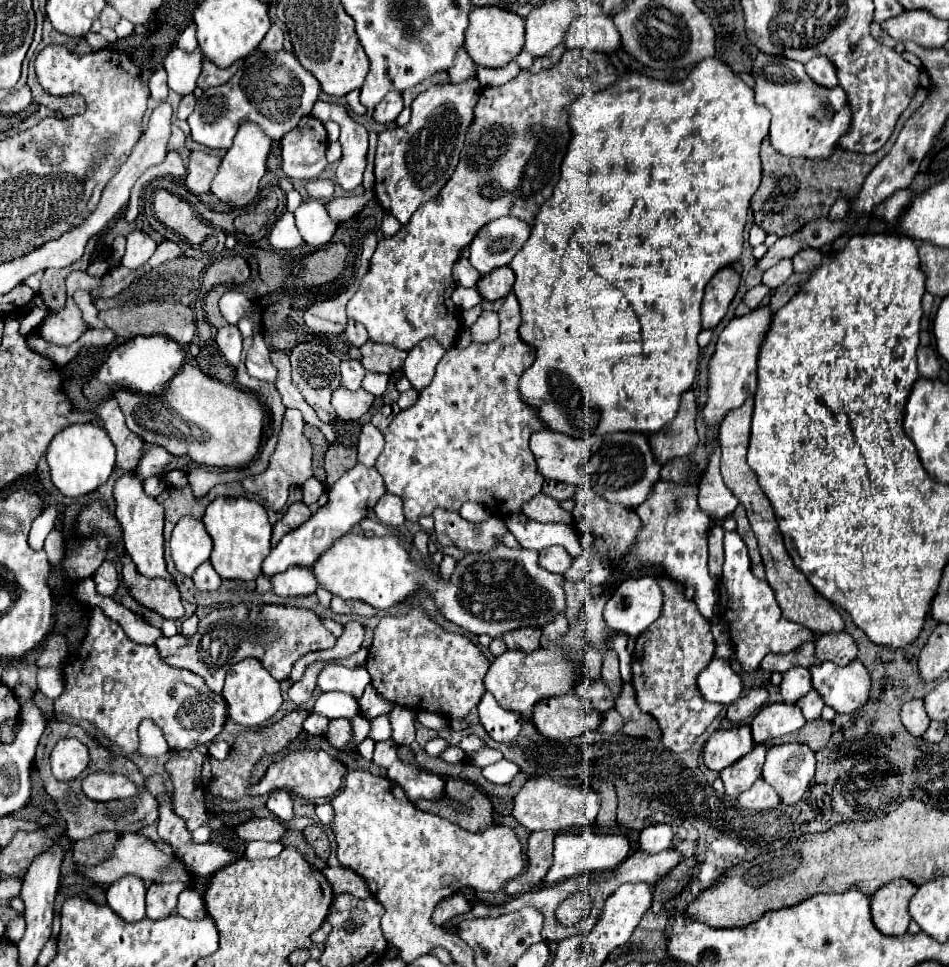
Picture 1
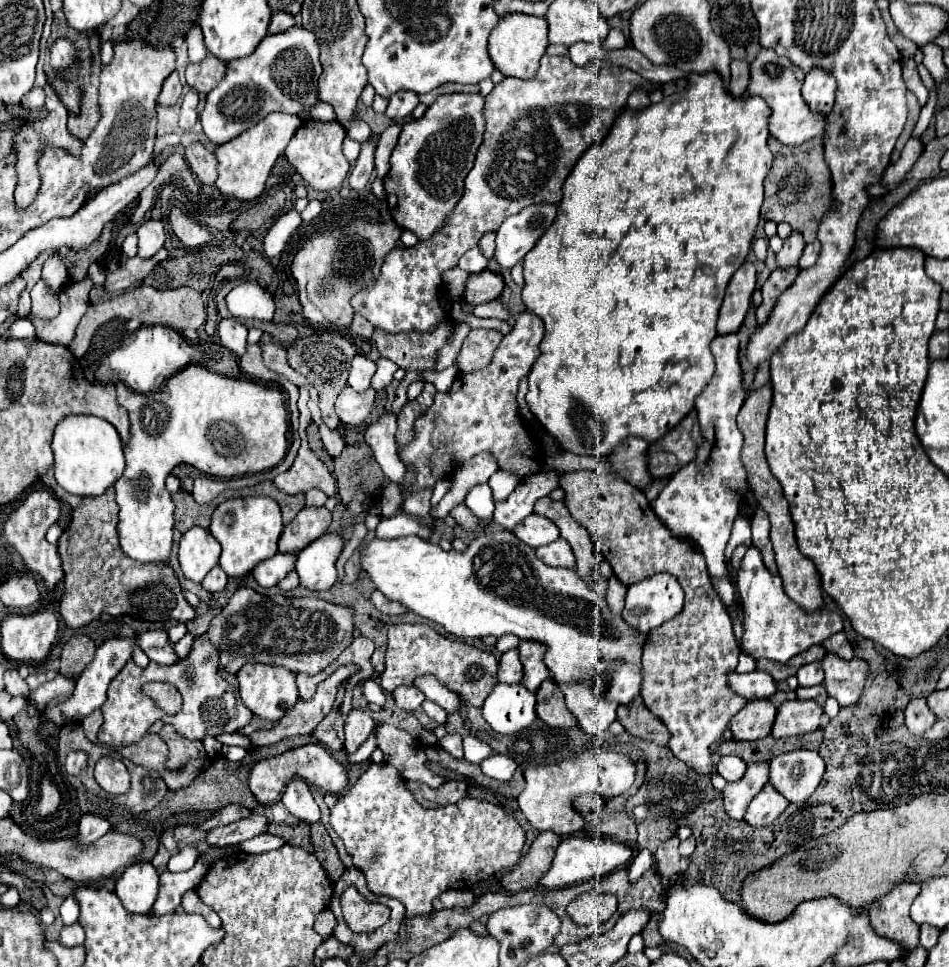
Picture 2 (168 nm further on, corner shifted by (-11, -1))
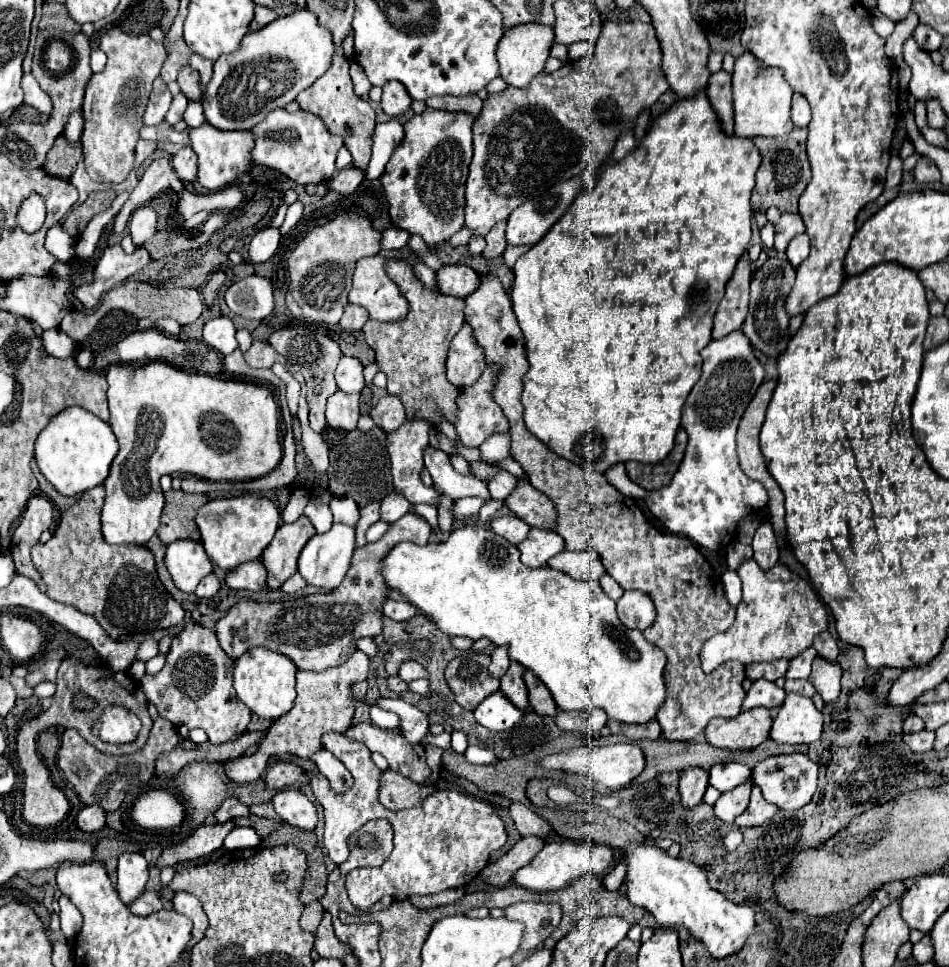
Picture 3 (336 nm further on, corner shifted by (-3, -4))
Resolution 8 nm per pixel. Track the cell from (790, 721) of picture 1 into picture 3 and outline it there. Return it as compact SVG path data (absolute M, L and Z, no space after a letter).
M786 694L778 716L772 722L770 738L780 744L812 744L822 732L822 712L814 708L812 698Z

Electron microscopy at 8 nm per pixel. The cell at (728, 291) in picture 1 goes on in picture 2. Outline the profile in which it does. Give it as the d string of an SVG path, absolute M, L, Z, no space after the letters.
M746 261L730 279L724 303L720 307L720 317L718 317L718 333L728 335L736 333L750 307L750 297L756 287L756 267L754 263Z

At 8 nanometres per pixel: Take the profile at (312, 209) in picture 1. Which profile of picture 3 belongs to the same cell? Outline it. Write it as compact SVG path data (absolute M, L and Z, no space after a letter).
M294 202L294 204L288 208L286 220L284 220L284 224L280 226L282 234L288 234L288 232L296 226L296 222L302 218L302 210L304 210L304 204L302 204L302 202Z

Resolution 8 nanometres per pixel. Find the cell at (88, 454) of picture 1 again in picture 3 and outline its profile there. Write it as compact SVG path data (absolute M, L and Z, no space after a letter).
M72 406L50 420L36 440L36 462L46 480L64 496L82 494L104 484L110 464L118 454L118 442L112 428L84 408Z

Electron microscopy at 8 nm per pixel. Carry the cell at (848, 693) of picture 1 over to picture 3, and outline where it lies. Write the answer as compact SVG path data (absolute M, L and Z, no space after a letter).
M816 656L810 682L818 690L818 694L824 698L826 704L834 704L840 696L840 680L842 680L842 668L836 662L828 662L822 656Z

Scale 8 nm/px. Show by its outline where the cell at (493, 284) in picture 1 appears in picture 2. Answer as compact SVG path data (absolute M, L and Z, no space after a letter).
M482 271L482 273L470 275L466 279L462 299L474 307L474 305L492 301L494 297L500 297L502 289L504 289L504 281L502 281L502 277L498 273Z

